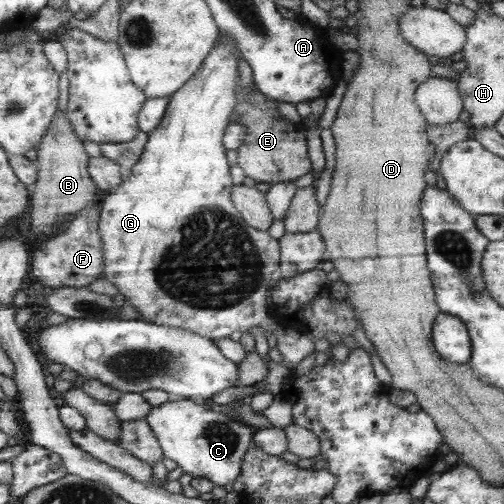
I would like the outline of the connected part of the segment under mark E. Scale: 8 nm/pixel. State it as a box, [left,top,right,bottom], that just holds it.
[236,82,312,184]

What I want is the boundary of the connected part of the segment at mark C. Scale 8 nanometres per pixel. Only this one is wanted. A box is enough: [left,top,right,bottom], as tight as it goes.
[145,399,252,487]

